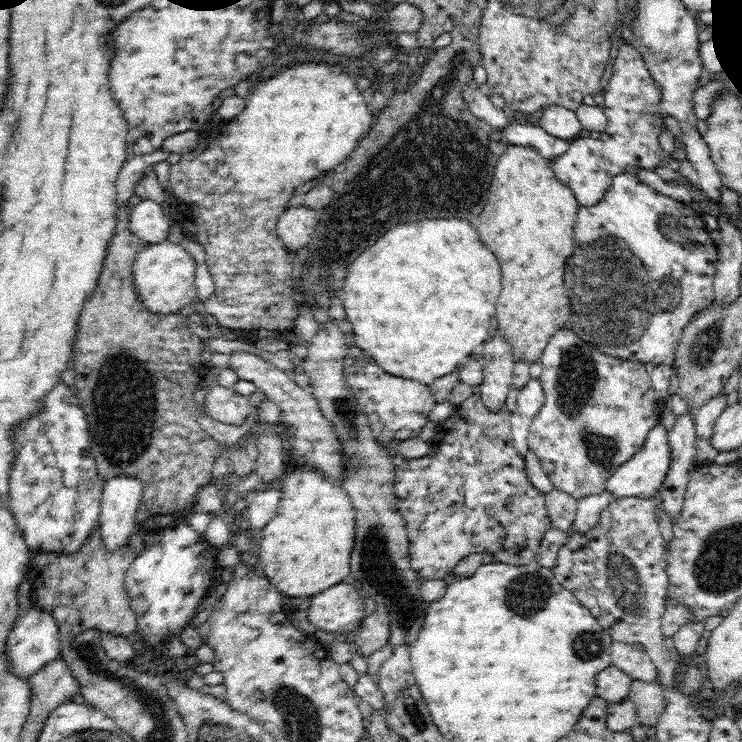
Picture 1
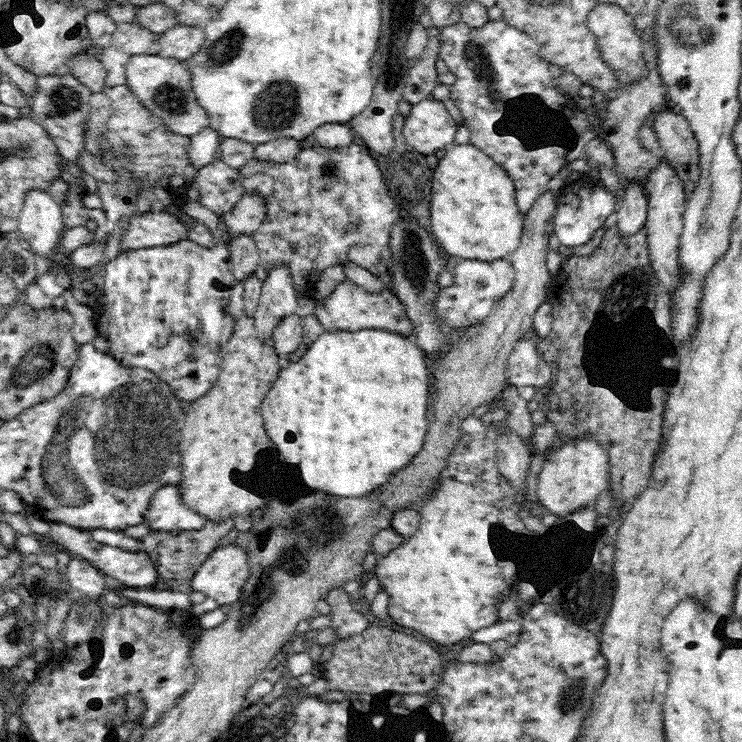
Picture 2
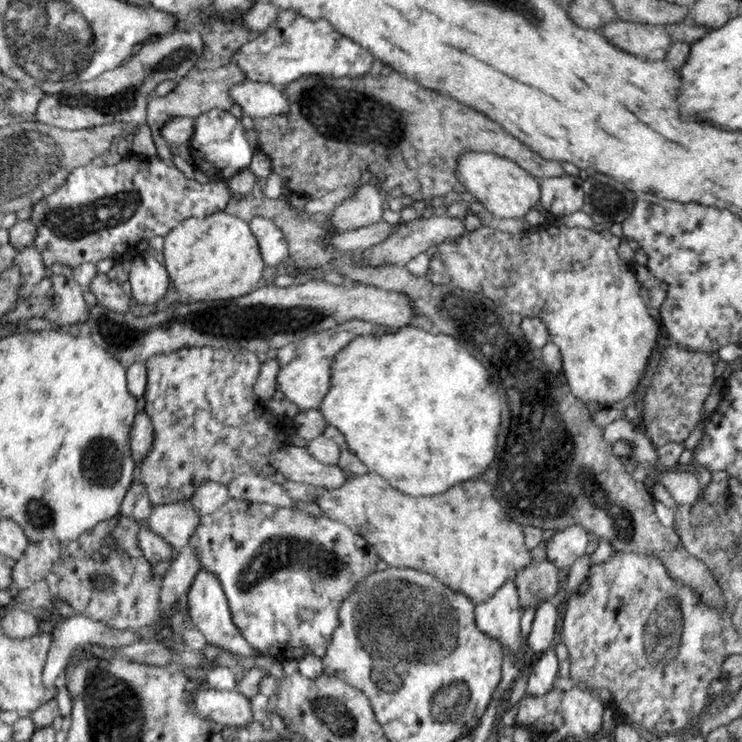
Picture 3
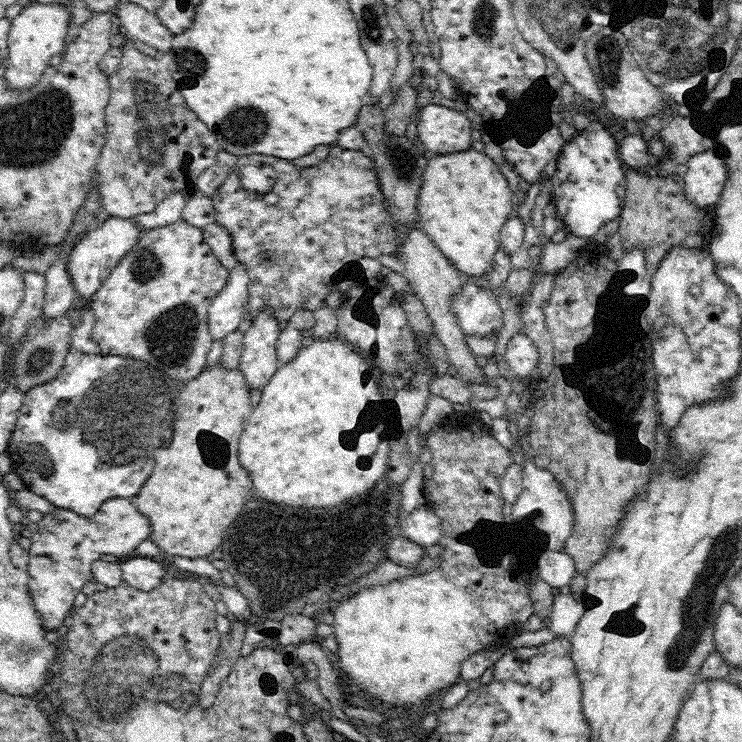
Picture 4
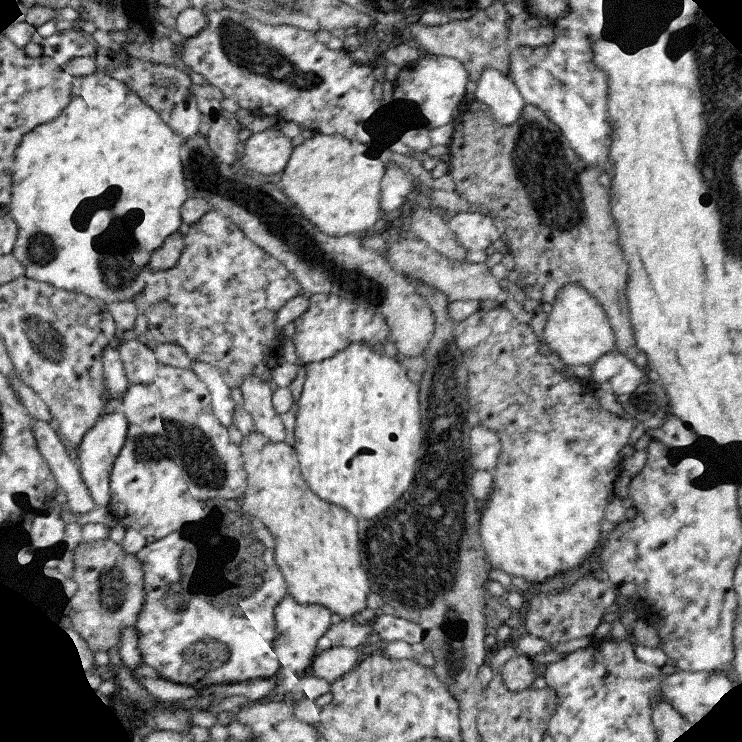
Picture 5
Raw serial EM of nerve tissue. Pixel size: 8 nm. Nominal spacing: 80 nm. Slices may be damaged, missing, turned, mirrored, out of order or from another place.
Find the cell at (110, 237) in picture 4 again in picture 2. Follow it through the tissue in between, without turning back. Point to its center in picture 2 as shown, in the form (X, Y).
(152, 230)

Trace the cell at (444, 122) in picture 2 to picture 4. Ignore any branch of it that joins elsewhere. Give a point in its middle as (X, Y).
(443, 130)

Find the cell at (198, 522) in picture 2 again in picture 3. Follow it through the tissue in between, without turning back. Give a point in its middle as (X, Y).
(501, 615)

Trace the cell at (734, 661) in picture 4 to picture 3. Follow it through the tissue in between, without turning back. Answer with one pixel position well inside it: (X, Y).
(649, 40)

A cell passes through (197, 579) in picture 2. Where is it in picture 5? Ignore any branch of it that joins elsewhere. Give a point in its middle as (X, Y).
(388, 628)

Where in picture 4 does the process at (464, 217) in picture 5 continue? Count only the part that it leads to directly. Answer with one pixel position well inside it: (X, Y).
(521, 354)

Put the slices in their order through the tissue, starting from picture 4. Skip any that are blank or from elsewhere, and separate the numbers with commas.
4, 1, 5, 3, 2

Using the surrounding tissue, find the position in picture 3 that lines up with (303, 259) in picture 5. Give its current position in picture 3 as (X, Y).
(242, 333)

